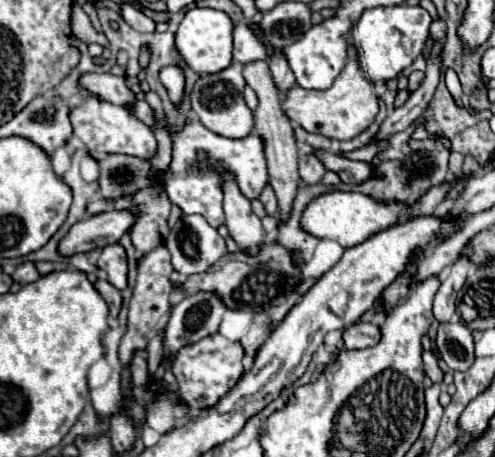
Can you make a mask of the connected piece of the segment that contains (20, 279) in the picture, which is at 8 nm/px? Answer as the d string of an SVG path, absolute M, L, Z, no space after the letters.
M26 262L26 264L22 264L22 266L18 266L16 270L14 270L14 274L12 274L12 280L14 282L18 282L18 284L32 284L34 280L38 280L40 278L40 274L38 274L38 270L34 268L34 264L32 262Z

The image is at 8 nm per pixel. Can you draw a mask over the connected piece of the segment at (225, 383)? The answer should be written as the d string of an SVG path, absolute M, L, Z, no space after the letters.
M220 334L202 338L200 342L192 346L184 346L178 352L174 366L172 366L172 374L178 380L182 400L194 412L202 408L212 408L214 404L218 404L218 400L222 400L222 396L226 396L226 392L230 392L230 388L234 388L234 384L240 380L242 358L244 358L242 346L238 342L226 340Z

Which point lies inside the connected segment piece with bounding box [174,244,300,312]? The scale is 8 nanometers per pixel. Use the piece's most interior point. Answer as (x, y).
(257, 283)

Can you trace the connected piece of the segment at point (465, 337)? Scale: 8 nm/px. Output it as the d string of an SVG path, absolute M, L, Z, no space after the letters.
M462 322L440 324L436 344L450 370L466 370L474 362L472 332Z

